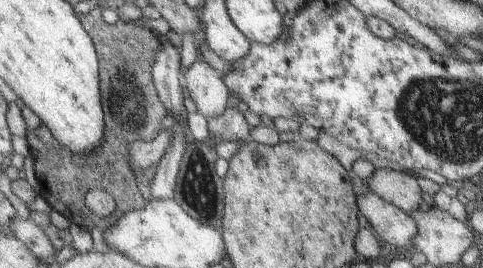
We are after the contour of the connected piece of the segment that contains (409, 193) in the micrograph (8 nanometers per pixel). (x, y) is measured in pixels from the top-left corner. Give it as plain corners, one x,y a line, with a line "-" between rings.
376,168
366,180
374,195
404,213
418,208
418,203
422,200
415,178
404,172

